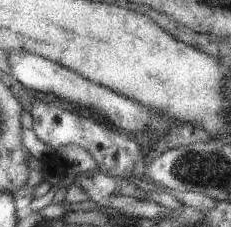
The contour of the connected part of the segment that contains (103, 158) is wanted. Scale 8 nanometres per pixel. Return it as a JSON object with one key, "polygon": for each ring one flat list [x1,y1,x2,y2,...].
{"polygon":[[36,103,30,113,33,117,33,131,44,143,48,143,56,150,68,143,76,143,90,151,98,163,98,167,108,175,125,179,134,175,134,163,141,161,140,153,144,145,138,141,136,135,132,135,118,129,111,122,102,123,94,117,84,117,80,113,72,113,68,109,62,109,58,105,51,106,48,103]]}

